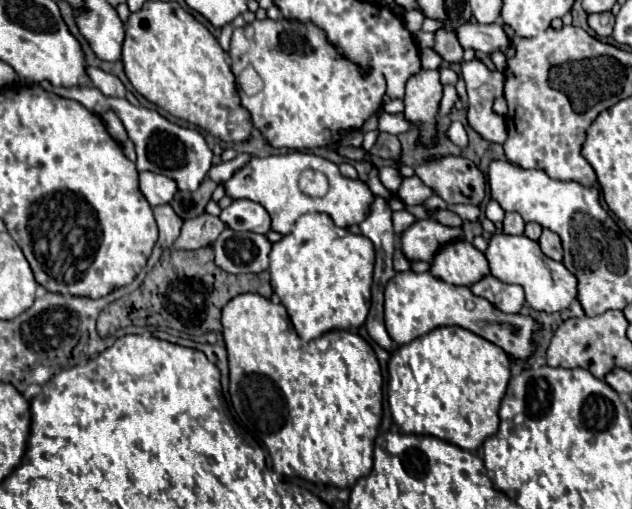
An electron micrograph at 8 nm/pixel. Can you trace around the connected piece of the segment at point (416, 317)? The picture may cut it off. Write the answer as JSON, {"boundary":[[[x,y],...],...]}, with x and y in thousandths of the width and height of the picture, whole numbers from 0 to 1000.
{"boundary":[[[649,530],[630,534],[620,550],[614,550],[608,570],[608,633],[627,680],[646,676],[693,640],[728,640],[788,676],[804,699],[820,707],[829,707],[845,692],[842,656],[854,644],[839,621],[791,613],[772,589],[753,585],[737,562],[706,558],[680,534],[658,538]]]}

